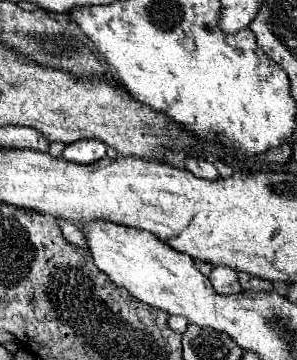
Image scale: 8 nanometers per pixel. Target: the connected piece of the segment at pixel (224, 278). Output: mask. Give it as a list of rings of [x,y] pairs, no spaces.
[[[214,266],[210,272],[210,284],[218,294],[238,294],[242,292],[242,286],[238,284],[238,274],[232,268]]]

